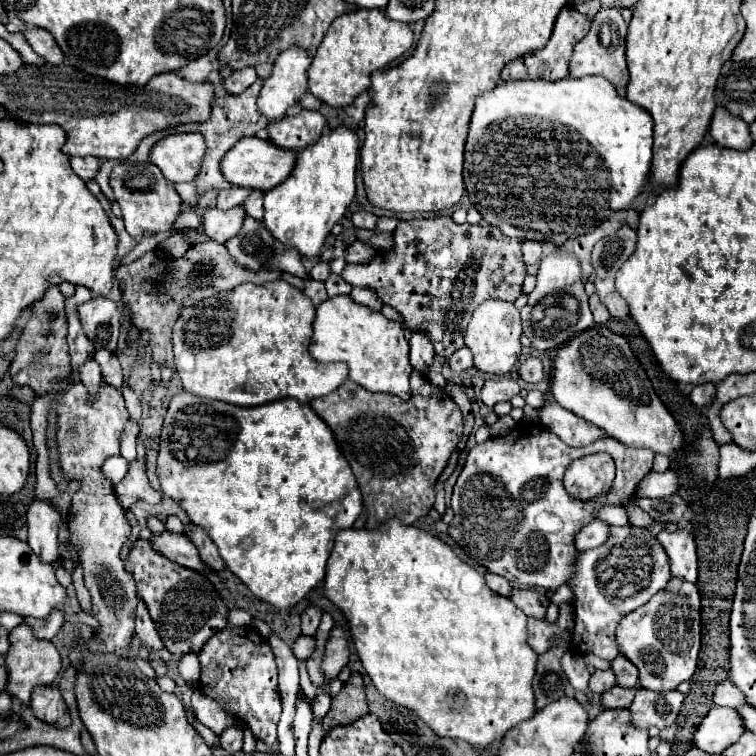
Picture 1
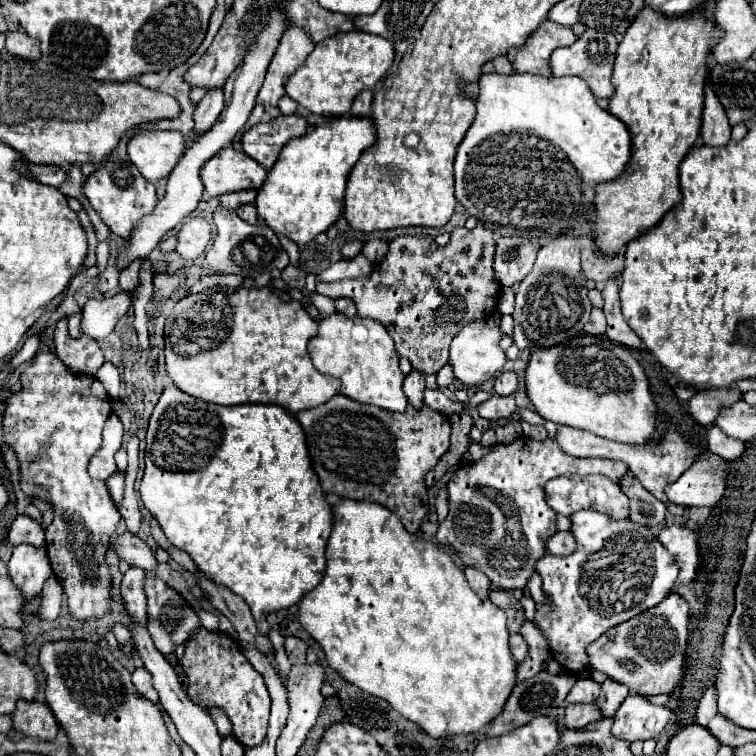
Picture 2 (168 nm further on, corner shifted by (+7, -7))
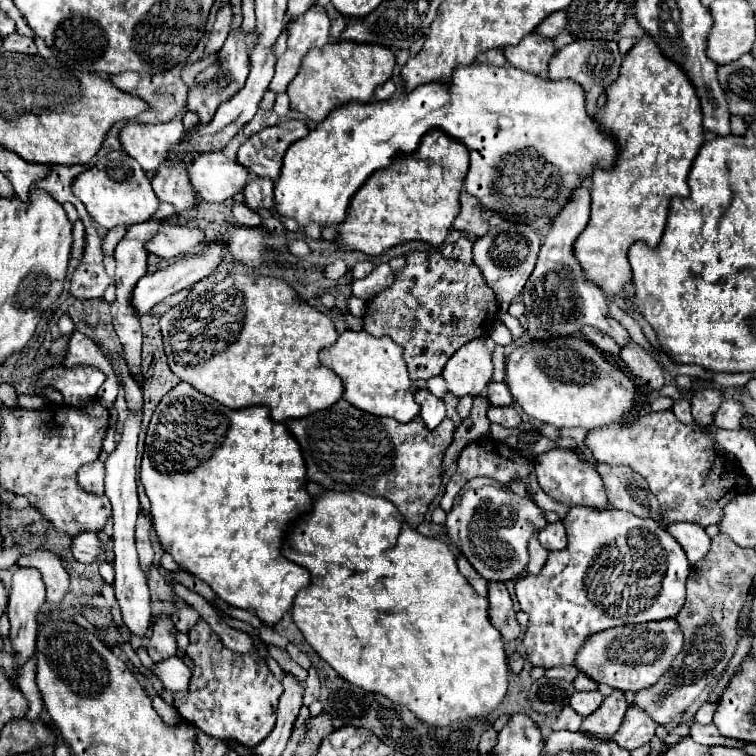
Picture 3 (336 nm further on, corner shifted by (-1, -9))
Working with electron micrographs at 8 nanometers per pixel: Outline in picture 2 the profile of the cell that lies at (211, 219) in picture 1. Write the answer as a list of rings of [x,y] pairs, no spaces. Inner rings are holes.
[[[189,217],[177,231],[175,251],[185,261],[195,261],[201,257],[211,241],[211,225],[203,217]]]

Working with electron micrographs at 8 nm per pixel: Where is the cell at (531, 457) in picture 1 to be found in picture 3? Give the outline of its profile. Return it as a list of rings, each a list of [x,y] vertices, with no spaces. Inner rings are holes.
[[[495,483],[465,491],[455,501],[445,527],[449,529],[449,541],[469,559],[483,579],[505,583],[519,579],[527,569],[529,539],[547,527],[547,519],[531,495],[519,497],[507,485]]]

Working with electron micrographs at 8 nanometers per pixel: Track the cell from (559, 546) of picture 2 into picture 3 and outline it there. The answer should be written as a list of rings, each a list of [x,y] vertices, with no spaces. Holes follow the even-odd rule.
[[[561,521],[549,523],[543,531],[539,531],[539,541],[547,551],[555,551],[555,549],[567,547],[567,535],[565,535],[563,523]]]

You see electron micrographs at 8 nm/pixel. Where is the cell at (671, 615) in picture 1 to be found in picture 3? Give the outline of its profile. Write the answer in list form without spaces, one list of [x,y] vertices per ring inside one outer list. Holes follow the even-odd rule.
[[[675,617],[639,625],[623,625],[613,627],[601,633],[595,633],[583,643],[575,667],[587,673],[593,681],[605,683],[611,689],[623,691],[641,691],[653,687],[661,681],[665,673],[669,673],[673,659],[683,649],[683,631]]]

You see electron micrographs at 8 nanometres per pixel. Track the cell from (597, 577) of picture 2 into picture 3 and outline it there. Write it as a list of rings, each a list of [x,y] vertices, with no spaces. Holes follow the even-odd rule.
[[[571,507],[569,513],[563,519],[563,525],[567,529],[567,539],[569,545],[563,551],[549,551],[547,563],[543,565],[541,573],[535,575],[523,575],[521,579],[517,579],[515,583],[515,595],[519,599],[521,611],[525,611],[529,615],[529,625],[525,631],[525,655],[527,659],[533,663],[533,667],[541,665],[541,667],[559,667],[559,665],[575,665],[575,657],[581,649],[581,645],[585,643],[587,637],[591,637],[593,633],[617,627],[617,625],[627,625],[627,623],[645,623],[645,621],[659,621],[659,619],[667,619],[667,617],[675,617],[679,613],[679,609],[685,603],[685,581],[687,575],[691,571],[689,563],[687,563],[687,555],[683,555],[683,549],[679,547],[679,543],[675,543],[675,539],[653,519],[641,519],[635,517],[627,511],[619,511],[619,509],[609,509],[609,511],[597,511],[591,507]]]

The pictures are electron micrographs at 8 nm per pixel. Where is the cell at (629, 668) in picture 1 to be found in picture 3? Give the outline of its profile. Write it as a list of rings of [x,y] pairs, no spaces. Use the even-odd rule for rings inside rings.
[[[613,689],[613,693],[609,697],[605,697],[601,707],[583,719],[581,731],[593,733],[593,735],[603,735],[605,739],[613,737],[615,731],[621,727],[627,707],[629,707],[629,703],[625,701],[625,693],[621,689]]]

